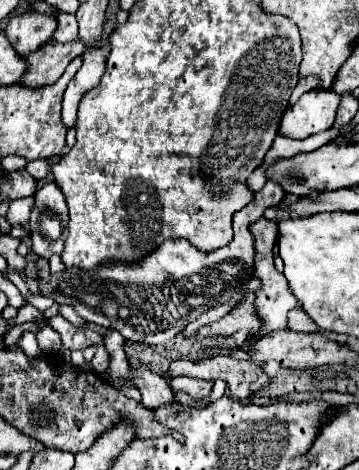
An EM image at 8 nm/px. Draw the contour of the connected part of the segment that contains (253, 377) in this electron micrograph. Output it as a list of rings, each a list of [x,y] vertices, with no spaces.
[[[215,356],[201,362],[177,360],[169,366],[169,378],[175,376],[193,376],[205,380],[225,380],[233,398],[249,398],[269,384],[269,374],[263,372],[261,366],[253,364],[253,360],[235,360],[231,356]]]

